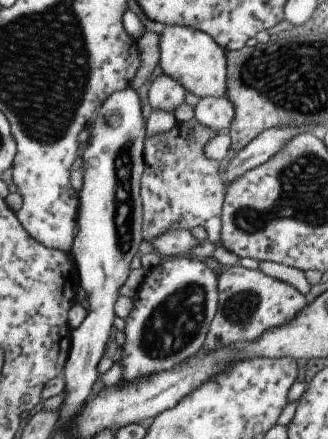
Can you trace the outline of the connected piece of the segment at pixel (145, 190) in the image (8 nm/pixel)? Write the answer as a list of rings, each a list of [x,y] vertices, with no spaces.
[[[194,117],[190,120],[179,122],[175,120],[173,127],[170,127],[167,131],[148,135],[148,138],[144,138],[142,141],[142,158],[143,158],[143,169],[140,177],[140,202],[142,205],[142,239],[148,243],[151,238],[154,238],[157,234],[160,234],[163,230],[191,230],[194,227],[202,227],[206,231],[206,237],[210,240],[215,247],[223,244],[220,241],[220,209],[224,198],[224,185],[222,184],[221,174],[219,174],[219,165],[215,160],[208,158],[204,154],[204,147],[206,143],[218,133],[226,131],[215,131],[213,128],[202,126]]]

